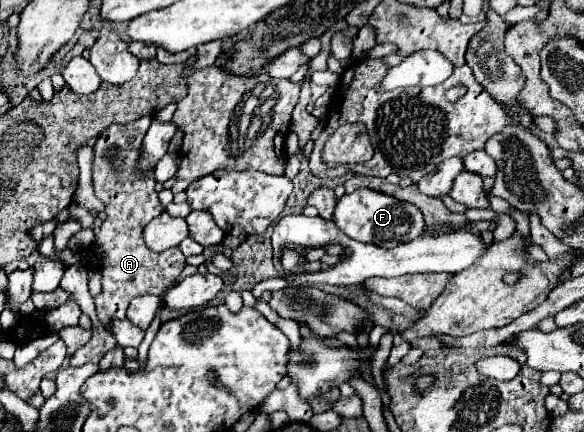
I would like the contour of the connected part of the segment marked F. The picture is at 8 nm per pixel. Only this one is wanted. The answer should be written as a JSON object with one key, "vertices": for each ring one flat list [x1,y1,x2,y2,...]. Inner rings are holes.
{"vertices":[[356,189,354,193,346,193,342,199,338,199,334,207,334,221,348,237,386,249,420,237,424,229,424,217,418,207,372,189]]}

